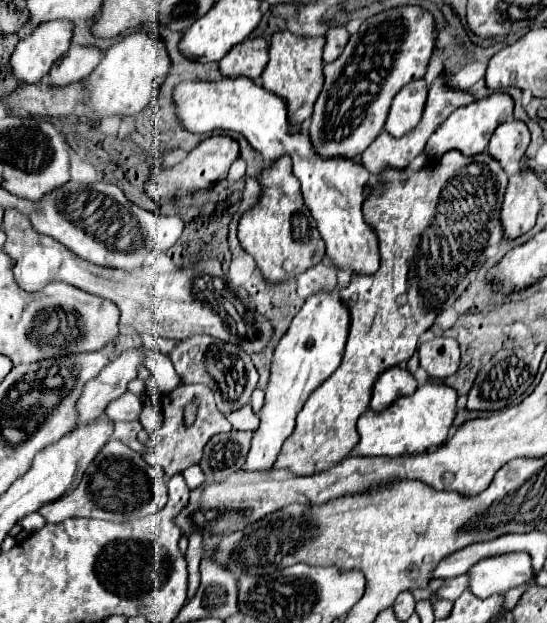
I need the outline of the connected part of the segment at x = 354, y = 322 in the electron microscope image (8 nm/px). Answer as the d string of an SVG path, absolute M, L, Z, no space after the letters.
M457 150L447 152L437 164L427 164L425 168L411 174L411 178L401 184L401 174L405 170L389 170L385 182L379 188L373 188L369 198L363 204L365 222L373 228L379 252L381 268L373 276L355 276L351 284L339 290L341 302L349 310L349 338L343 354L341 366L307 398L303 410L297 416L297 428L293 436L287 438L275 468L287 468L295 474L309 476L313 472L325 470L333 464L339 464L359 442L357 420L369 408L373 384L381 372L397 364L407 362L419 342L419 336L429 330L437 314L449 308L455 298L469 286L471 276L479 270L483 252L501 242L501 222L497 218L501 210L501 198L507 186L507 174L493 162L489 154L477 154L475 158L465 158Z

